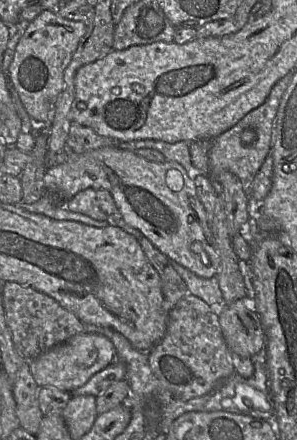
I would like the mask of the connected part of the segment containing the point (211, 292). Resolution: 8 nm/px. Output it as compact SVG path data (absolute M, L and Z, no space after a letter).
M171 260L170 262L186 283L190 294L202 299L216 310L224 305L224 299L217 276L202 278L175 261Z

